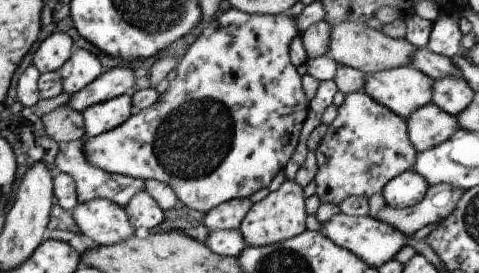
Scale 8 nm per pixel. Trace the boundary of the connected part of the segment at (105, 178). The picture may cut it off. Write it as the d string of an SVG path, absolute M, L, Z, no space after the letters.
M85 139L70 141L70 143L60 146L56 157L54 157L54 165L57 168L57 172L66 173L74 181L78 204L86 203L90 199L107 199L108 201L112 201L112 203L118 204L120 207L124 207L138 191L143 190L143 180L126 175L111 174L97 168L95 165L90 165L86 161L85 153L82 153L82 145L85 145Z

